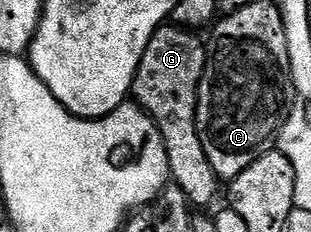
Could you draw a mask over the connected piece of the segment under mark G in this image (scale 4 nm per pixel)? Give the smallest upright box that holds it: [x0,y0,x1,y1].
[131,23,222,207]

